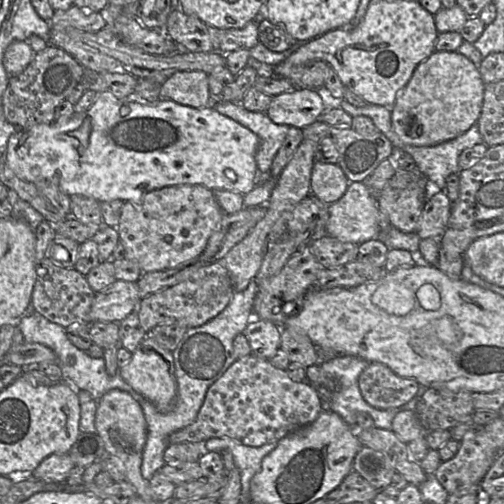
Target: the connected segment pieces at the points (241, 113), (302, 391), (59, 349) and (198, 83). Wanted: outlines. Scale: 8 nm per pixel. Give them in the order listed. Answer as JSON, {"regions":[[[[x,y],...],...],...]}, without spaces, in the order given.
{"regions":[[[[220,102],[214,103],[212,107],[258,136],[259,146],[255,155],[257,168],[262,173],[269,172],[291,126],[275,124],[265,112],[248,111],[240,103]]],[[[253,354],[237,359],[207,390],[195,420],[169,435],[169,444],[191,442],[202,445],[215,437],[230,437],[259,447],[279,441],[289,433],[313,423],[324,406],[305,380],[294,382],[285,370]]],[[[37,312],[24,314],[18,321],[17,326],[23,334],[24,341],[27,343],[41,343],[56,354],[57,364],[62,371],[64,381],[77,394],[81,390],[89,392],[91,397],[98,401],[105,393],[112,389],[119,389],[127,392],[133,397],[133,388],[127,384],[119,374],[110,376],[105,369],[104,357],[93,358],[87,352],[77,348],[67,337],[65,328],[53,323]]],[[[178,71],[160,87],[161,99],[202,108],[210,105],[208,74],[204,71]]]]}

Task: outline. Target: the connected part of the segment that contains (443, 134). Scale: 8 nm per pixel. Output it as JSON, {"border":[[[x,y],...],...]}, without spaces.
{"border":[[[434,51],[421,62],[391,107],[392,127],[398,137],[408,145],[433,146],[460,136],[477,123],[486,85],[478,67],[458,51]]]}

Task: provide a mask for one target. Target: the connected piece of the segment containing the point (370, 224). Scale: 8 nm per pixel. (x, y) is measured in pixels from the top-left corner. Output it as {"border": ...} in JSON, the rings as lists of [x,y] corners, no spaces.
{"border":[[[351,182],[345,194],[328,206],[326,233],[342,242],[362,244],[380,232],[377,197],[364,182]]]}

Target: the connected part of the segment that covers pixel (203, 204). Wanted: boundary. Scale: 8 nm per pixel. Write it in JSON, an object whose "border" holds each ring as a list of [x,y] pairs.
{"border":[[[203,185],[166,186],[148,192],[141,202],[124,202],[117,232],[126,251],[127,259],[137,263],[142,274],[174,269],[180,265],[198,260],[207,242],[219,226],[224,213],[213,191]]]}

